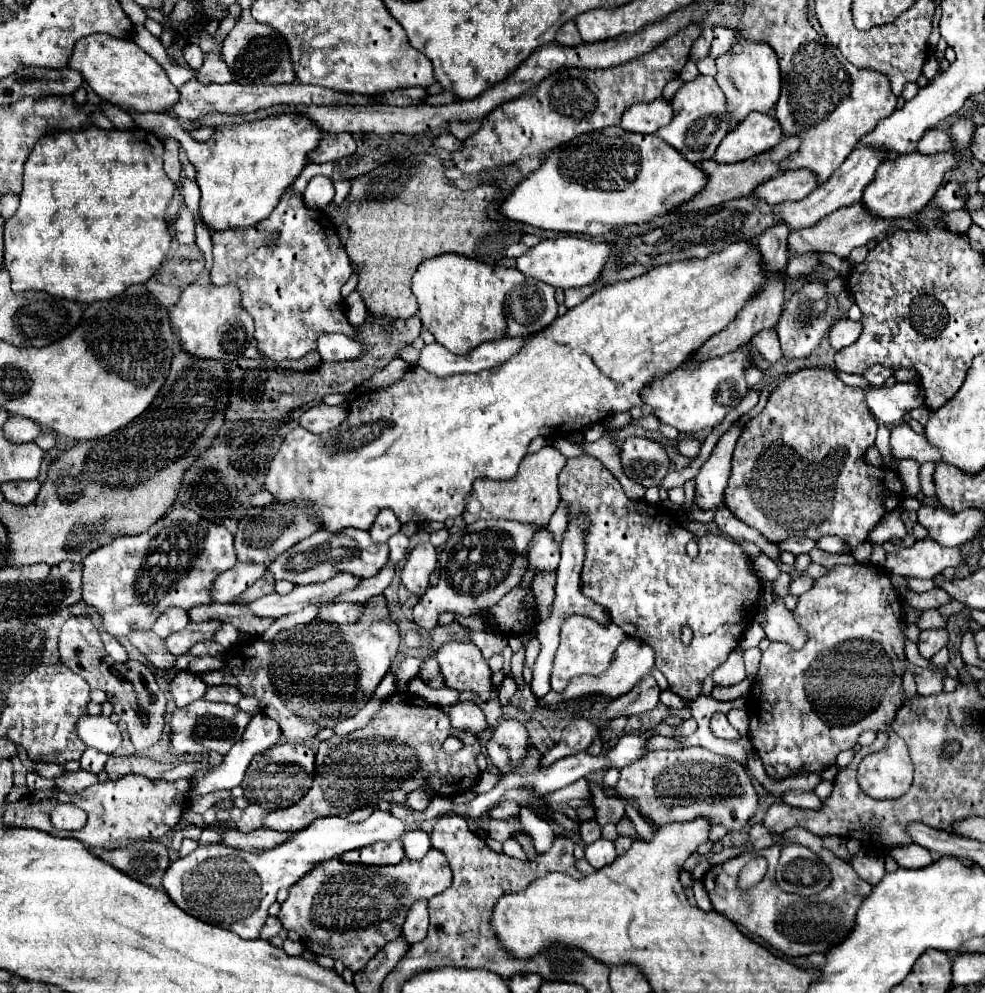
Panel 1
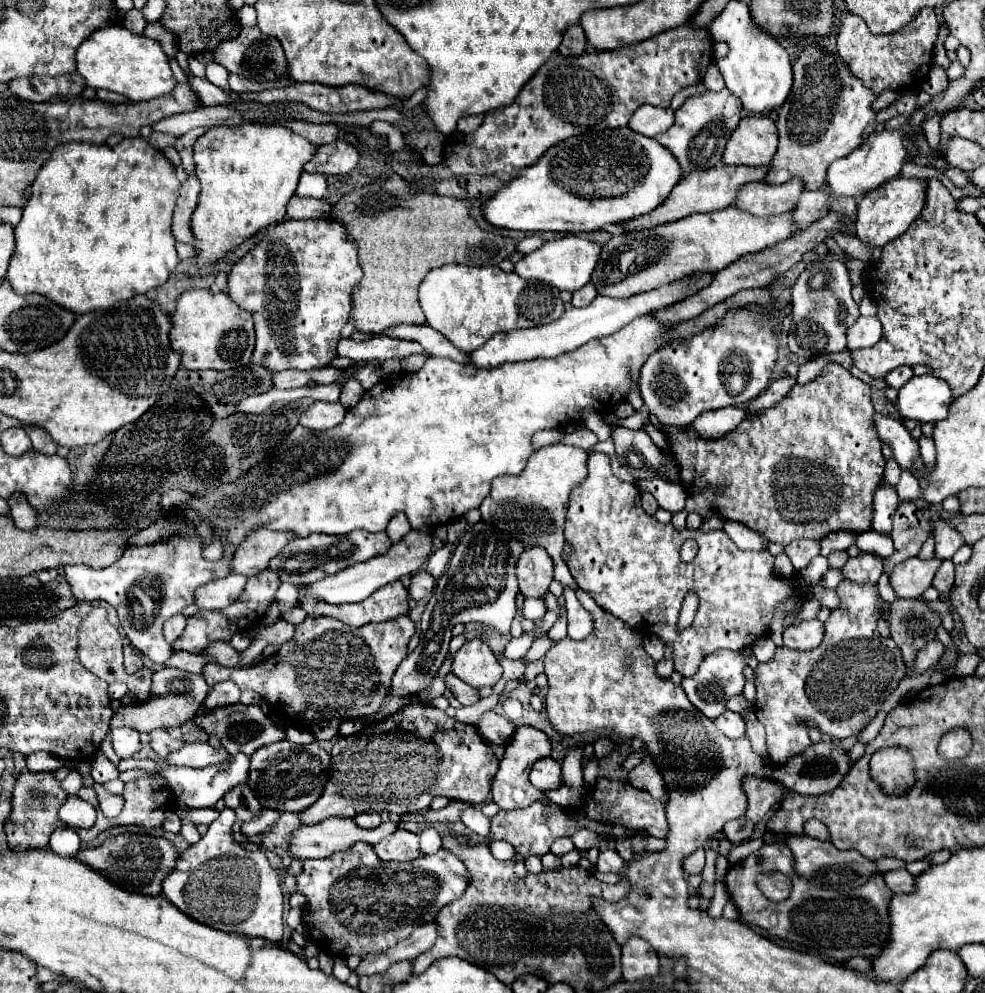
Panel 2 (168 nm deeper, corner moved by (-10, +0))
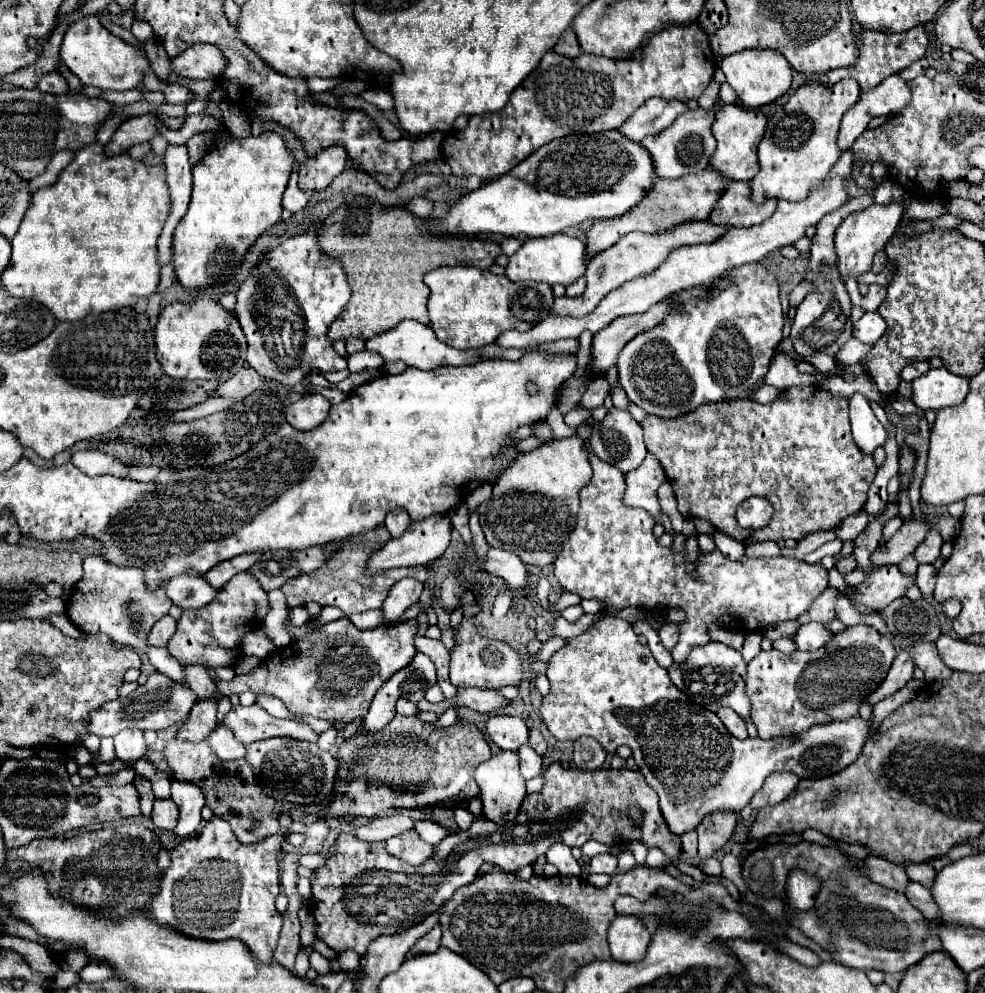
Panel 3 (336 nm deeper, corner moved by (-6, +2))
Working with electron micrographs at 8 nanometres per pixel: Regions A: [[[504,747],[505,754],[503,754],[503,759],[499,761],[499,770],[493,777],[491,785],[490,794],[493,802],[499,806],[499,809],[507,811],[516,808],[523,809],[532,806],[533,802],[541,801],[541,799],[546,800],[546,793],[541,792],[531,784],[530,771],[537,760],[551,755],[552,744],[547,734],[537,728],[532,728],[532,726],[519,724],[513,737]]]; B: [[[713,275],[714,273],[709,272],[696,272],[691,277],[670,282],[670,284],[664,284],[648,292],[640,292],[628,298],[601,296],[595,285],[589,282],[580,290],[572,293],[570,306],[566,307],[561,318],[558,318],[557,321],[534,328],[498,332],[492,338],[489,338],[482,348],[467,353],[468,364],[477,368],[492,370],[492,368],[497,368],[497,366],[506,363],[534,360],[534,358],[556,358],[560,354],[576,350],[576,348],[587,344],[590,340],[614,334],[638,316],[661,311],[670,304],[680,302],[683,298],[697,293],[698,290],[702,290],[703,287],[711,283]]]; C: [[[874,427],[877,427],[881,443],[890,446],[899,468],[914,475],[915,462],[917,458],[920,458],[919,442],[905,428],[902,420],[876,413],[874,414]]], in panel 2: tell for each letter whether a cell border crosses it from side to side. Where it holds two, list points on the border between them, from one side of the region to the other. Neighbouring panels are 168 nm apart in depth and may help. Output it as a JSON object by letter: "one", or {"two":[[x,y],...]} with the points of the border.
{"A":"one","B":{"two":[[600,295],[583,307],[570,306]]},"C":"one"}

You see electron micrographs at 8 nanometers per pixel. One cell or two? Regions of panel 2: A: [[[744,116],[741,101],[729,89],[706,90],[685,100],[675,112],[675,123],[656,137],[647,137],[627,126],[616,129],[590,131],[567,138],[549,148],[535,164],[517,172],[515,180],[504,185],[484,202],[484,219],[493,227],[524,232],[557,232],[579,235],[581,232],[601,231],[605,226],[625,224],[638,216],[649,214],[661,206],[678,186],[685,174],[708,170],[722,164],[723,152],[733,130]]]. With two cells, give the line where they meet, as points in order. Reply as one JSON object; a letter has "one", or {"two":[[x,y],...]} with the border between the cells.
{"A":{"two":[[656,137],[672,154],[685,173]]}}

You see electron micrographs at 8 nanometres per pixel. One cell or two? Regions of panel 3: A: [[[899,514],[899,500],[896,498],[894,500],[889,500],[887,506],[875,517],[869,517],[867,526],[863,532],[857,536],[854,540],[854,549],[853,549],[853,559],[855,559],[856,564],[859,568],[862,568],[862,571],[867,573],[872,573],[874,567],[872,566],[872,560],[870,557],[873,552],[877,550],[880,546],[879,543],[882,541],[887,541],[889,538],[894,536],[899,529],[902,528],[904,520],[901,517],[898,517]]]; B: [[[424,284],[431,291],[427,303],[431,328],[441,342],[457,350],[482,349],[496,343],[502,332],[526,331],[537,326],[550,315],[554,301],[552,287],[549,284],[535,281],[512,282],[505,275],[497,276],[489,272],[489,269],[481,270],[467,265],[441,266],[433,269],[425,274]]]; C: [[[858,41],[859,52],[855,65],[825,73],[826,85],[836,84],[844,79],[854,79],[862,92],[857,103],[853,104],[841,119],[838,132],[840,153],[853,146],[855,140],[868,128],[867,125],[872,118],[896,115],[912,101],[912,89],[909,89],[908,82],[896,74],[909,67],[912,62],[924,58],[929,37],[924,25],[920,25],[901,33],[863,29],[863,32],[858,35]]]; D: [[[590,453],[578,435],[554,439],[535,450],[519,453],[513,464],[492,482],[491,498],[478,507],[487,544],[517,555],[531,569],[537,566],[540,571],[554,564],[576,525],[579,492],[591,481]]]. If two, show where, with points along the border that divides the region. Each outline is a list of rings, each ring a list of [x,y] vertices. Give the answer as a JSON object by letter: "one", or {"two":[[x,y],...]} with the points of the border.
{"A":{"two":[[897,517],[889,519],[881,528],[882,540]]},"B":"one","C":{"two":[[895,75],[888,75],[874,87],[862,93]]},"D":"one"}

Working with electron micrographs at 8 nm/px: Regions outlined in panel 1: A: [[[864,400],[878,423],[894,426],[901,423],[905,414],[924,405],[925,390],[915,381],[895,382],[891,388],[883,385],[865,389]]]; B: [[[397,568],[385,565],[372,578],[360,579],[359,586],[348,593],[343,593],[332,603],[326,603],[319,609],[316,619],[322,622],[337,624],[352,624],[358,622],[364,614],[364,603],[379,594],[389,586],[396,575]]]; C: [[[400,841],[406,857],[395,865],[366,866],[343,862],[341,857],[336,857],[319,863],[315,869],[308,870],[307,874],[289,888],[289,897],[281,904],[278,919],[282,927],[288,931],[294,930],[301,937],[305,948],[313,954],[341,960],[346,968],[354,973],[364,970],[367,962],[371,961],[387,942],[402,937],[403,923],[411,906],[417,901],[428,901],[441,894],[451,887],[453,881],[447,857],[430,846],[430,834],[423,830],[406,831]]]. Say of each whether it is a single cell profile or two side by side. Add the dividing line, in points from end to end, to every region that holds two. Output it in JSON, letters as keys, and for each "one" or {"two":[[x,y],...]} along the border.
{"A":"one","B":{"two":[[333,602],[353,601],[363,603]]},"C":{"two":[[430,847],[419,859],[405,857]]}}

